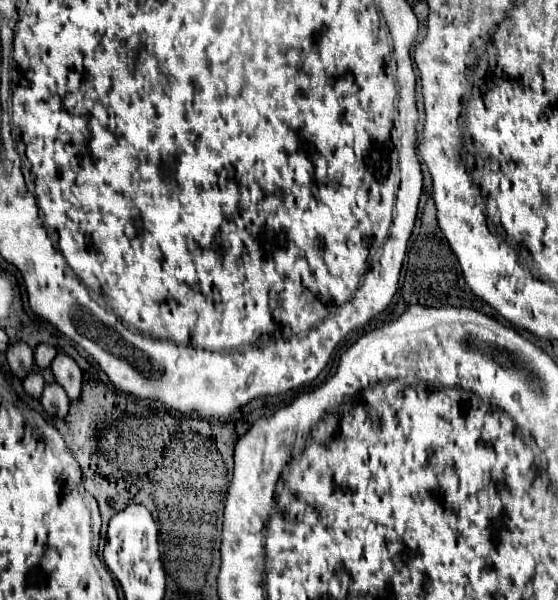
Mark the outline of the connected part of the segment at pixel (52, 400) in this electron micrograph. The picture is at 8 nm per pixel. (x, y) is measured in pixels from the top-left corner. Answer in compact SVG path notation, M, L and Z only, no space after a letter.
M57 383L45 385L41 405L43 405L45 413L53 419L65 419L69 413L69 397L63 393L61 385L57 385Z

